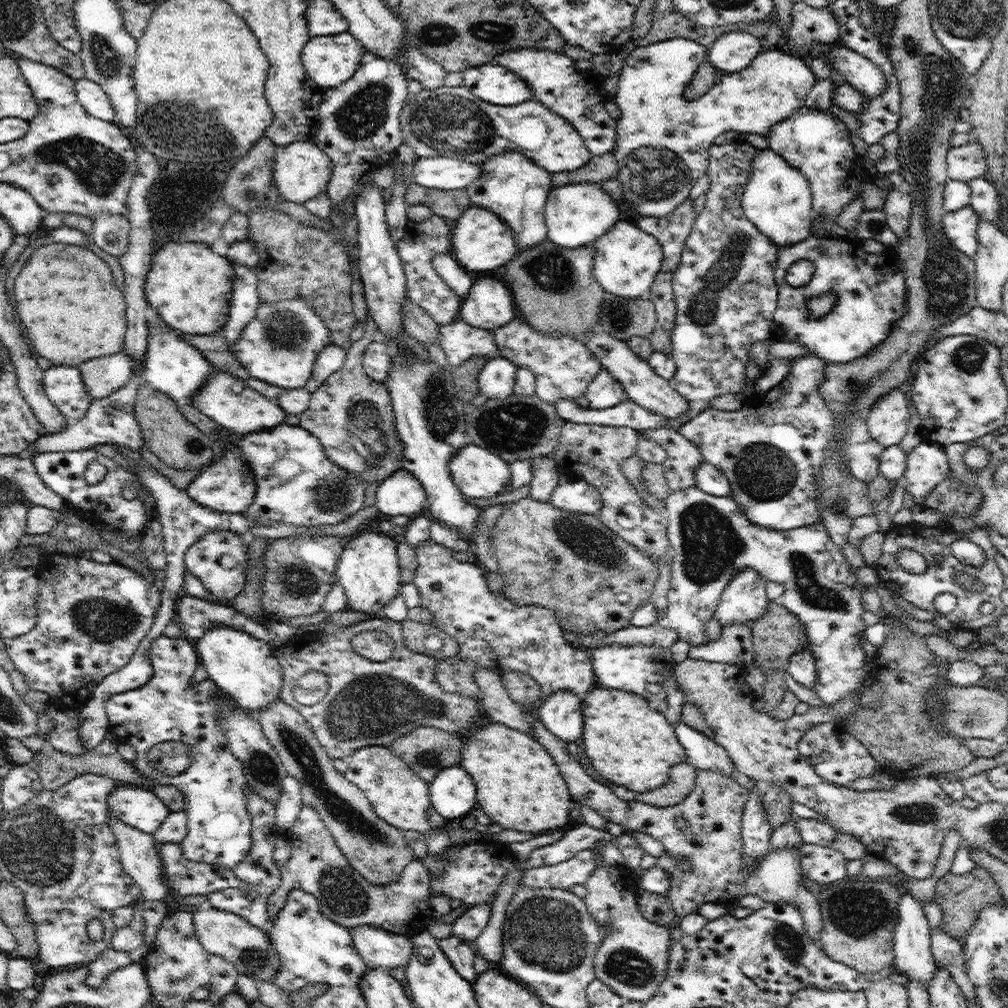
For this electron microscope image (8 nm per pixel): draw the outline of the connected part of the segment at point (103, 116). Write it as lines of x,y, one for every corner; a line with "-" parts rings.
86,77
74,82
74,92
79,103
88,111
88,114
106,122
115,123
116,111
110,97
94,82

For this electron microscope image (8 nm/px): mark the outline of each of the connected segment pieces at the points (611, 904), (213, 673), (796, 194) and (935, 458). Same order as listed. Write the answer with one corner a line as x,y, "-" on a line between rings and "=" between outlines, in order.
598,842
592,849
597,857
597,869
588,877
584,886
587,895
583,898
588,913
596,923
605,928
595,954
595,975
624,1000
641,1003
650,1000
659,984
664,982
671,945
669,927
652,923
640,913
637,888
632,870
606,863
602,856
606,843
=
215,626
196,640
196,649
209,679
231,696
238,706
256,713
279,698
283,688
283,670
273,653
274,645
237,628
=
769,147
757,149
741,205
746,218
778,248
802,242
811,235
814,210
808,179
=
921,442
913,451
907,454
907,469
905,472
906,491
912,494
916,505
922,504
925,496
934,490
936,485
949,478
949,460
943,446
935,442

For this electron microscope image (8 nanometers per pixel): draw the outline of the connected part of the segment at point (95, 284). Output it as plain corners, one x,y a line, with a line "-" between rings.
50,244
40,246
22,268
14,284
18,314
28,328
34,348
40,356
52,360
54,364
80,367
94,356
112,356
122,351
126,332
126,300
124,294
114,286
108,264
84,246
62,246

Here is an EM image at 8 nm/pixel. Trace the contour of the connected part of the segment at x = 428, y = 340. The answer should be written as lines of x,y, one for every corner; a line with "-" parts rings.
406,298
402,303
402,314
404,314
404,332
408,336
418,340
423,345
438,344
438,325
428,317
424,309
416,306

